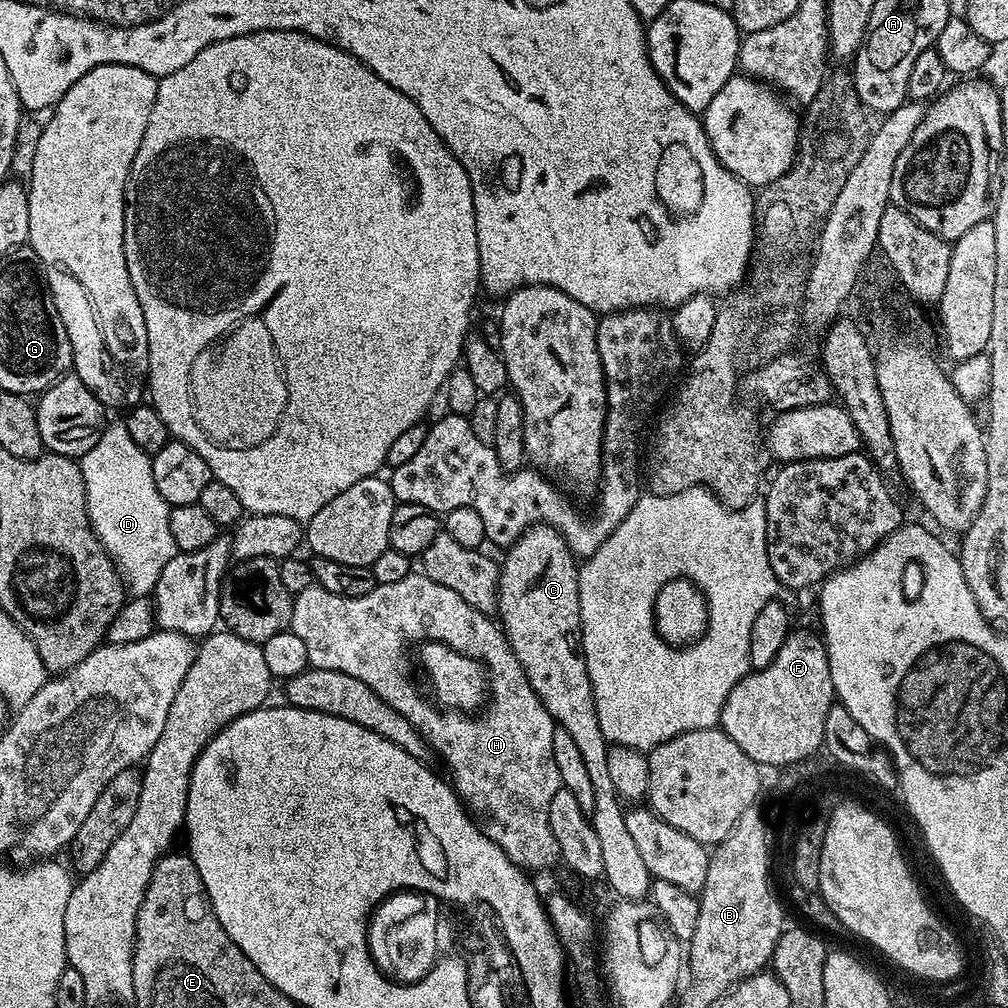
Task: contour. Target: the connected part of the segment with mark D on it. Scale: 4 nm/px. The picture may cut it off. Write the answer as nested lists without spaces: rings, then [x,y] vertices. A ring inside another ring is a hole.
[[[109,423],[98,442],[86,455],[79,457],[78,463],[84,479],[88,520],[92,523],[93,532],[100,539],[100,545],[112,557],[121,577],[130,585],[131,595],[148,596],[156,587],[158,574],[162,574],[162,566],[166,566],[166,562],[170,562],[170,558],[174,558],[178,551],[174,534],[170,534],[170,506],[164,501],[162,494],[158,494],[158,486],[154,486],[149,453],[140,449],[134,438],[130,438],[127,423]]]

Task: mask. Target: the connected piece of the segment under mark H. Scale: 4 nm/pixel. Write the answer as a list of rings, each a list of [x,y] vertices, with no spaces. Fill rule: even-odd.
[[[423,574],[407,576],[402,578],[402,582],[377,584],[374,590],[370,590],[370,594],[362,594],[362,598],[342,598],[338,594],[330,594],[330,590],[313,582],[306,590],[295,593],[290,631],[298,634],[302,642],[306,642],[306,654],[311,667],[338,670],[342,674],[350,674],[350,678],[358,678],[358,682],[366,682],[366,686],[370,686],[378,698],[394,706],[398,714],[406,717],[419,730],[429,749],[444,756],[452,771],[450,780],[456,795],[479,817],[478,826],[486,838],[498,845],[517,866],[533,870],[532,868],[548,868],[552,863],[557,863],[556,843],[550,830],[550,802],[562,787],[552,749],[554,730],[558,725],[530,686],[507,638],[489,613],[474,610],[474,606],[470,606],[470,602],[465,602],[463,598],[458,598],[454,590],[449,590],[447,586],[442,586]],[[421,642],[445,644],[469,660],[479,660],[484,665],[494,681],[494,691],[490,703],[483,711],[469,718],[452,710],[441,711],[420,697],[420,692],[412,681],[408,647]]]

